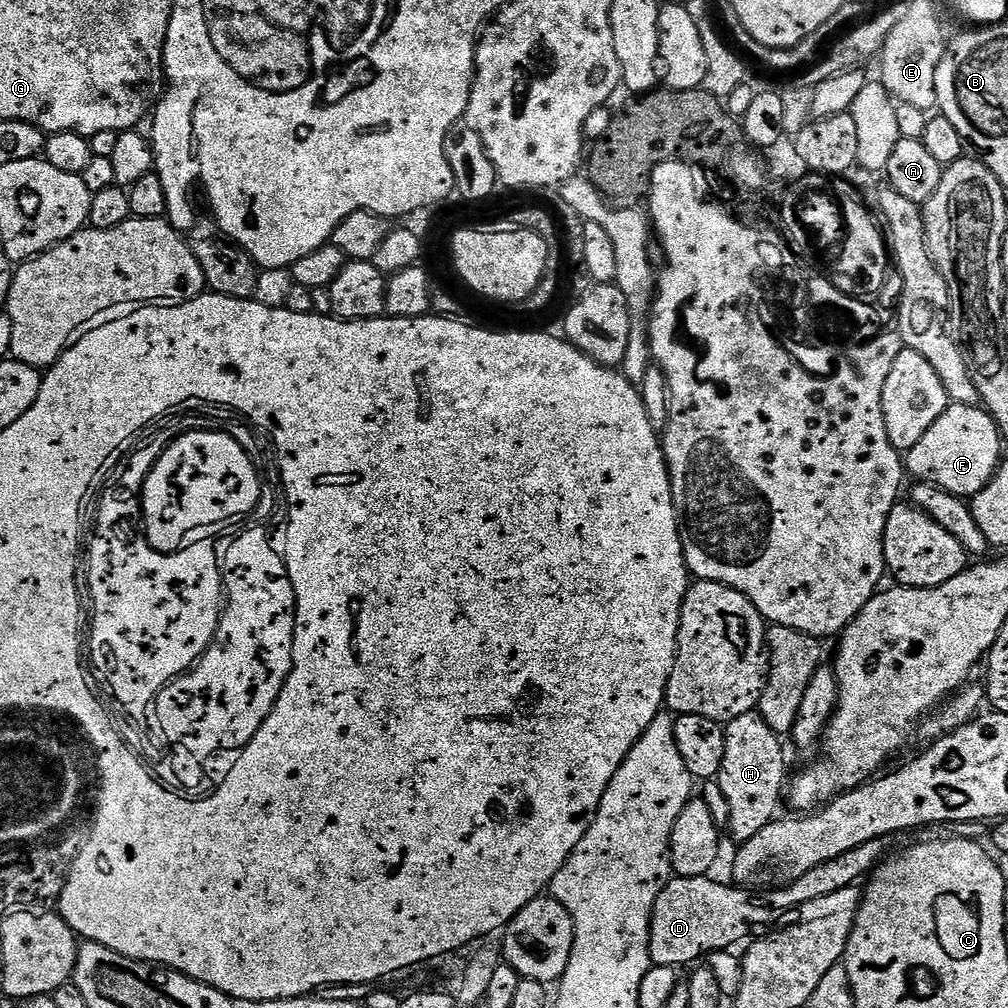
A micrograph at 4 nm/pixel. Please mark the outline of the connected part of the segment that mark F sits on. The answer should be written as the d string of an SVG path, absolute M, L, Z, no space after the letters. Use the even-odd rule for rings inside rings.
M949 403L934 426L930 426L930 430L926 430L906 453L906 472L913 481L937 484L950 494L971 498L987 486L1000 467L1000 447L1000 431L989 412L980 406Z

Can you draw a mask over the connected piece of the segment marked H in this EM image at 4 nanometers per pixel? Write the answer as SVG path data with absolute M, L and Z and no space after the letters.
M759 711L747 712L738 718L728 721L724 729L726 738L726 754L722 758L719 782L722 786L722 794L726 794L726 803L730 806L730 822L727 831L732 832L736 842L743 842L754 838L762 826L772 823L777 819L776 807L782 804L782 793L786 788L786 776L784 780L784 748L780 745L781 737L770 726L766 726Z

